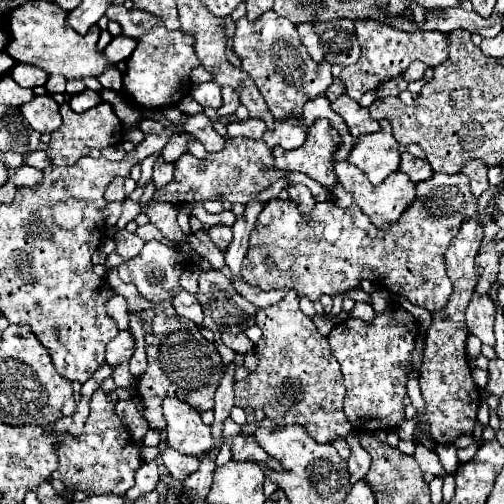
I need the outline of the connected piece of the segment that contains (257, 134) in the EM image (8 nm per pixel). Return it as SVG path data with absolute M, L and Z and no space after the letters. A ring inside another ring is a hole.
M246 119L240 123L228 123L228 135L230 137L250 137L250 139L262 139L262 133L266 131L266 123L260 119Z

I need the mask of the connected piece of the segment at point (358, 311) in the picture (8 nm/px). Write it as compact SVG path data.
M356 303L354 309L350 311L350 315L356 317L356 319L362 319L362 321L366 321L366 323L370 323L376 313L374 313L374 309L372 309L370 303Z

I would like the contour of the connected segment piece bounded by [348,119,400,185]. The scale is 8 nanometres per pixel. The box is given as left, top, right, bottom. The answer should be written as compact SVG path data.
M382 121L382 131L362 135L354 145L348 161L364 171L372 185L380 185L390 173L398 171L400 147L392 135L390 121Z

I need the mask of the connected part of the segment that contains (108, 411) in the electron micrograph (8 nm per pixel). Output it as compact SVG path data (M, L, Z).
M102 389L92 393L90 415L80 437L64 435L56 447L58 451L58 469L52 473L52 479L60 479L70 489L82 489L90 495L124 495L134 485L134 475L142 461L142 451L136 447L132 437L124 431L120 419L114 413L114 405L108 401L108 395Z

